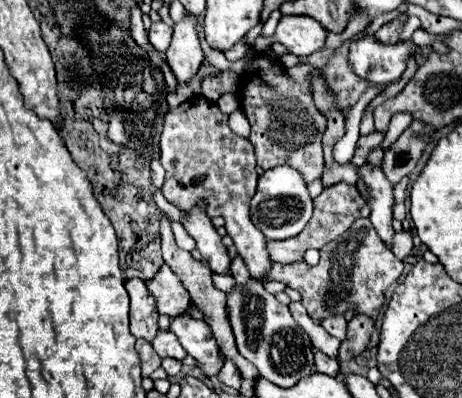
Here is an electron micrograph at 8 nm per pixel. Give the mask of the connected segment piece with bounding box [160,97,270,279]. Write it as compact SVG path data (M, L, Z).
M194 97L166 113L160 149L160 161L166 169L162 195L180 211L190 211L202 203L210 219L222 217L226 221L226 233L234 239L250 275L262 279L270 269L270 257L266 251L266 237L250 221L250 199L256 193L258 179L256 155L250 139L232 133L228 127L228 115L224 115L216 103L204 97Z

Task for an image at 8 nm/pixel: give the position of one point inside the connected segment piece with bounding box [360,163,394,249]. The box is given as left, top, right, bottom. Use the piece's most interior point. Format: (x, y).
(382, 199)

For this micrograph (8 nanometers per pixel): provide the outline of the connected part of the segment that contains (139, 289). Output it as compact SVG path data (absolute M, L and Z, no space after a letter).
M128 279L126 291L130 295L130 333L134 337L152 341L158 331L158 311L154 297L148 293L142 279Z

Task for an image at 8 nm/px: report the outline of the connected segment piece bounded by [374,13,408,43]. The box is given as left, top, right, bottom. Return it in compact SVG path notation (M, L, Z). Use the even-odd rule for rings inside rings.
M400 13L390 23L382 25L380 31L374 37L380 39L382 43L396 43L398 37L400 37L400 33L402 33L402 29L404 29L404 25L406 25L406 21L408 21L408 15L402 15Z

